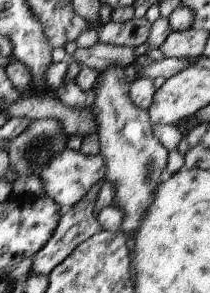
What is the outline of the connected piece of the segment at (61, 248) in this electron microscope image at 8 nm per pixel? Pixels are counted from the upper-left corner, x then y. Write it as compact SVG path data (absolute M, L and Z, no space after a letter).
M99 180L91 189L69 210L62 213L58 226L55 228L54 234L50 237L50 241L46 243L33 258L31 266L31 275L49 275L52 269L55 269L62 261L88 237L99 232L102 227L93 213L95 212L95 201L97 194L101 189L104 180Z

